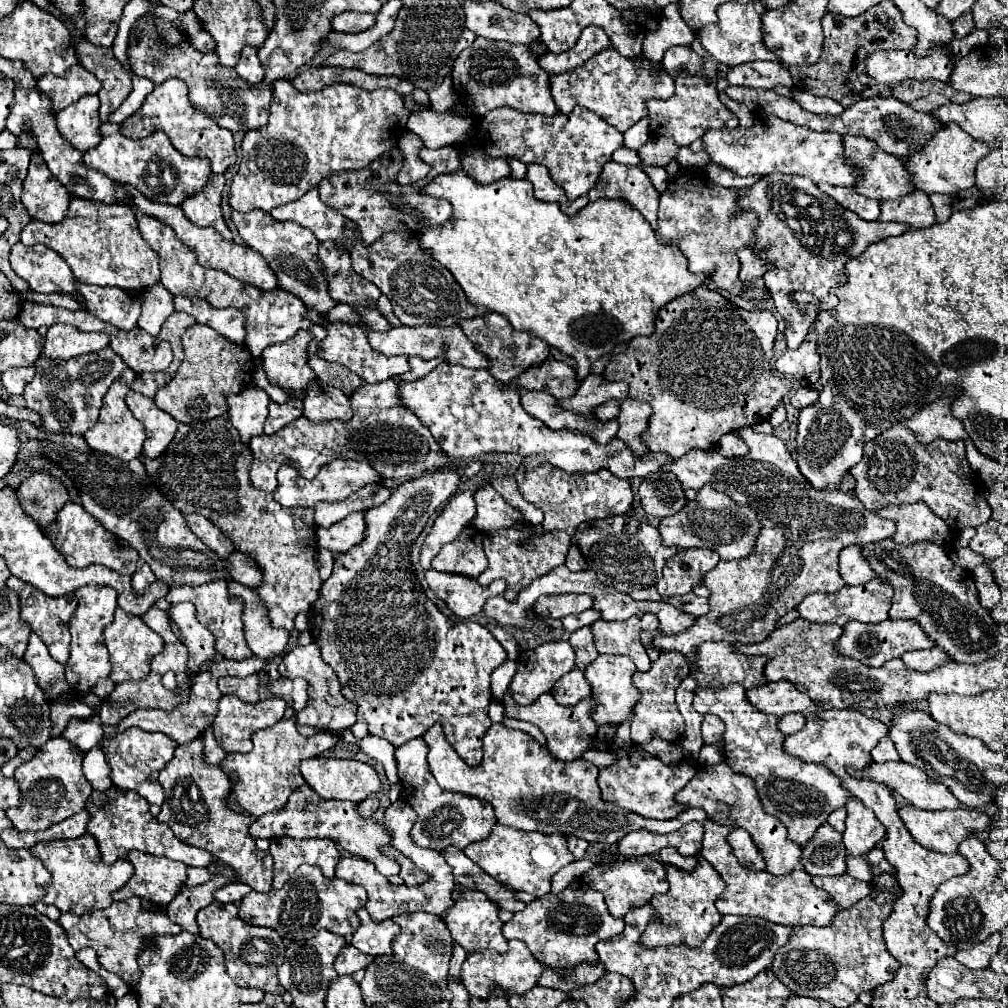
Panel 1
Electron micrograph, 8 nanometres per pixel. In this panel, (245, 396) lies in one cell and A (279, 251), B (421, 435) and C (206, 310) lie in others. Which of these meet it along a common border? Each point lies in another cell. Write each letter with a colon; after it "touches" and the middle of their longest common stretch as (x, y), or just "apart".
A: apart
B: touches (253, 437)
C: apart

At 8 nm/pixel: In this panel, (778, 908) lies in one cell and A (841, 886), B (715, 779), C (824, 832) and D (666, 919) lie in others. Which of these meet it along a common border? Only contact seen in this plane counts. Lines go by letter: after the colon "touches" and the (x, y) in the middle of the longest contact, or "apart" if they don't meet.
A: touches (825, 891)
B: touches (780, 875)
C: touches (806, 871)
D: touches (722, 880)

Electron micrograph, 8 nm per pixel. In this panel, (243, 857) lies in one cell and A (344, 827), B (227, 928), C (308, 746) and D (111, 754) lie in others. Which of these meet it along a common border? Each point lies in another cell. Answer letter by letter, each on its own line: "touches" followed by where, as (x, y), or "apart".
A: touches (249, 830)
B: apart
C: touches (232, 809)
D: touches (163, 791)

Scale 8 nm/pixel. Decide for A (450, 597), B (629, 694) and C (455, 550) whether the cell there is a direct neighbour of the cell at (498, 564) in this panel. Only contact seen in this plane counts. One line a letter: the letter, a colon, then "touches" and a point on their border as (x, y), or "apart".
A: touches (492, 582)
B: apart
C: touches (485, 555)

